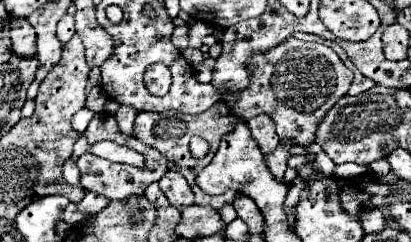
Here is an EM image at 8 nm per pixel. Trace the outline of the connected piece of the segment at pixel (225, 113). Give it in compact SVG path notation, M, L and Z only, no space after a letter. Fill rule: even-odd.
M217 102L215 106L211 106L209 110L205 110L203 114L195 114L195 116L189 116L189 114L181 114L181 112L163 112L163 114L157 114L157 112L139 112L137 118L135 118L135 126L133 126L133 132L135 132L135 138L141 140L143 144L159 150L167 160L169 160L169 168L179 172L191 186L193 194L195 194L195 204L199 206L213 206L213 208L221 208L225 204L233 204L235 200L235 194L225 194L225 196L209 196L205 194L197 184L195 184L195 176L211 162L211 158L215 156L217 148L219 148L219 142L221 138L231 132L231 126L235 124L235 118L231 114L231 110L223 104L223 102ZM193 136L199 136L203 140L209 142L209 154L205 158L195 158L189 150L189 140Z

